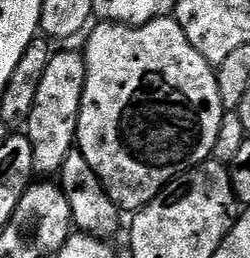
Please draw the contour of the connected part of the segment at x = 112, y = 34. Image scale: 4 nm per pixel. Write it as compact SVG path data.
M173 17L154 18L151 22L141 24L99 21L97 25L89 31L90 39L86 42L86 50L84 49L86 83L78 117L76 148L82 153L84 160L88 160L88 164L92 164L92 172L96 172L96 176L104 184L108 196L118 205L119 211L137 212L143 206L147 206L153 198L157 198L171 182L187 173L191 167L201 166L202 163L211 161L213 154L210 153L218 146L218 137L222 134L222 117L224 117L218 76L212 63L204 60L204 56L200 56L200 52L196 52L196 48L192 48L192 44L188 44L188 36L184 36L180 24Z

